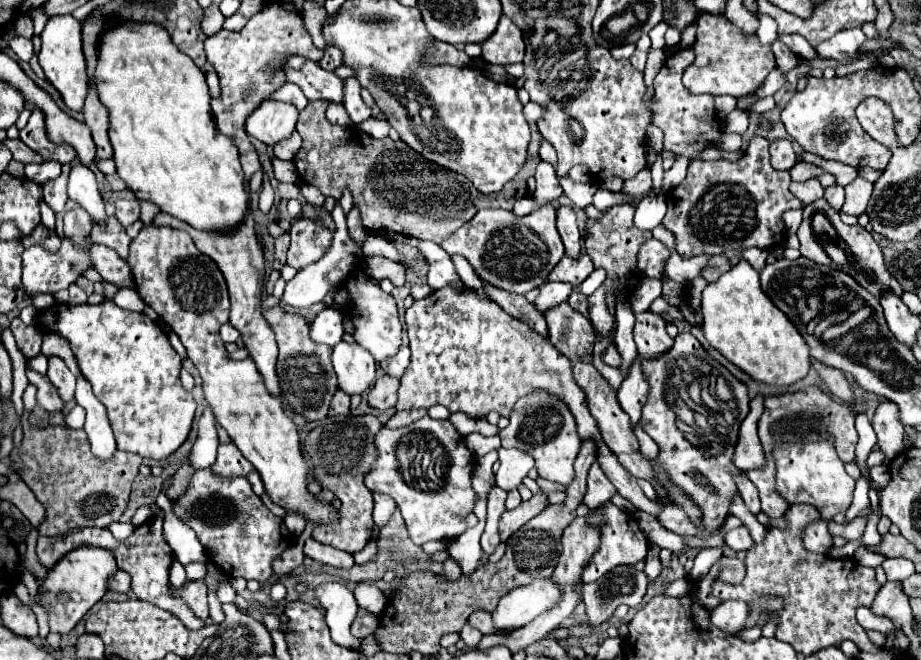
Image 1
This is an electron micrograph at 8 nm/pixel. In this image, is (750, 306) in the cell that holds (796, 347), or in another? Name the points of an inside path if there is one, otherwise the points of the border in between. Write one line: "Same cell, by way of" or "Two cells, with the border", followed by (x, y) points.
Same cell, by way of (777, 341), (764, 325)

